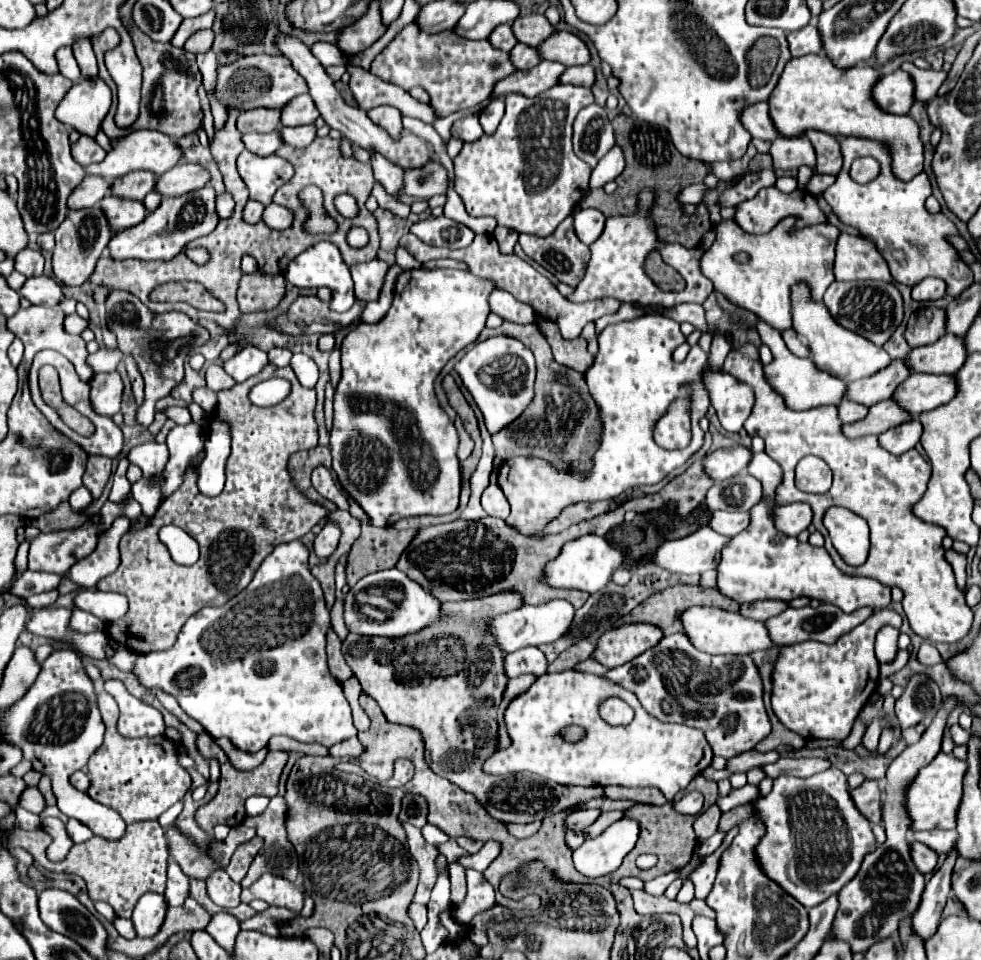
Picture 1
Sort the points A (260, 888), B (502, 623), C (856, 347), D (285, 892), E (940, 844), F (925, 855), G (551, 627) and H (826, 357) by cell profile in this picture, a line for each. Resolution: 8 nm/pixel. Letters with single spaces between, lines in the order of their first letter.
A D
B G
C H
E
F

